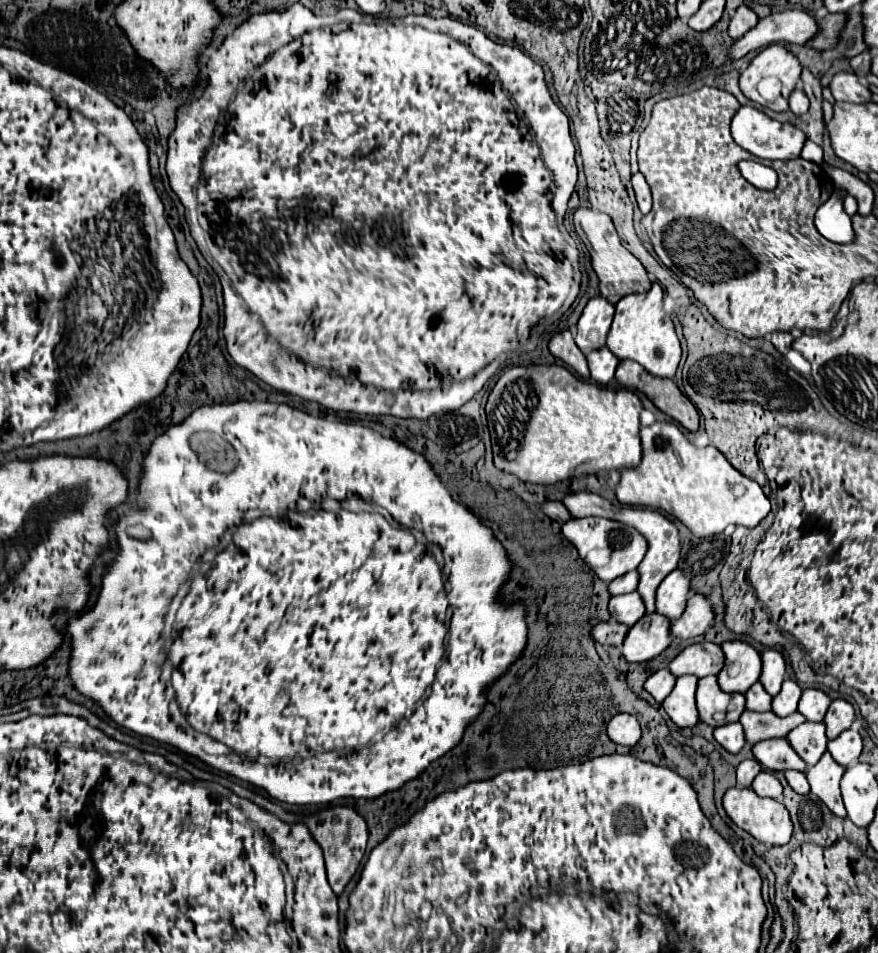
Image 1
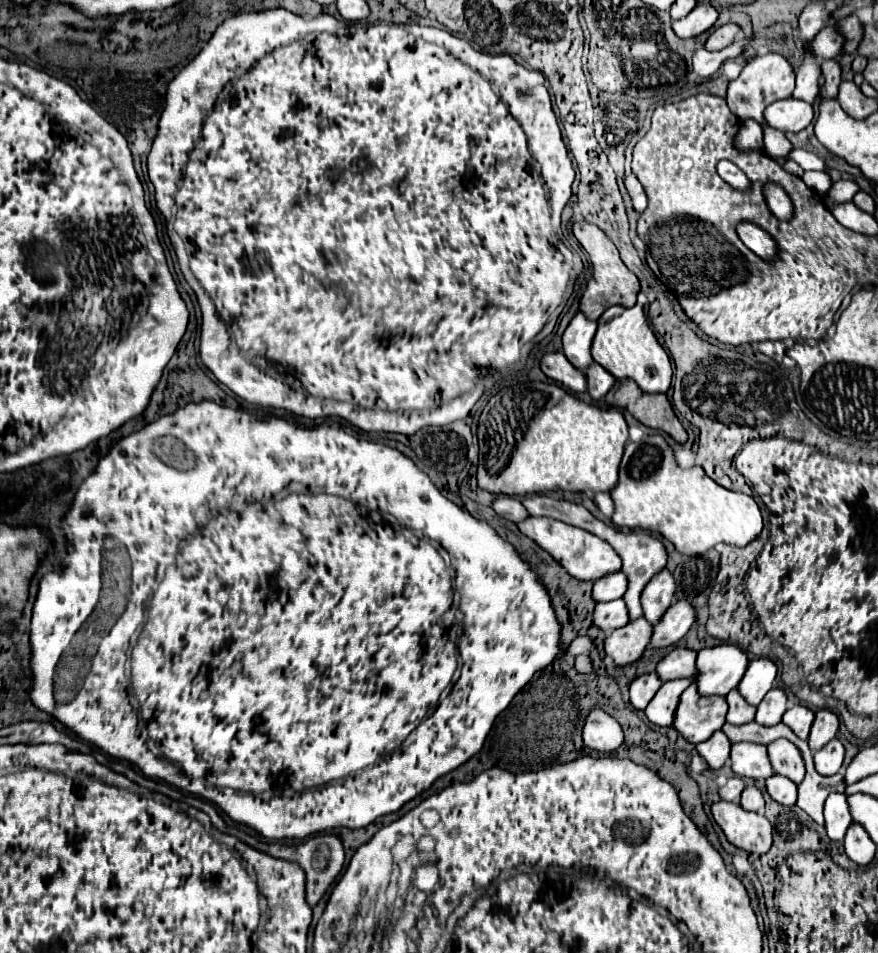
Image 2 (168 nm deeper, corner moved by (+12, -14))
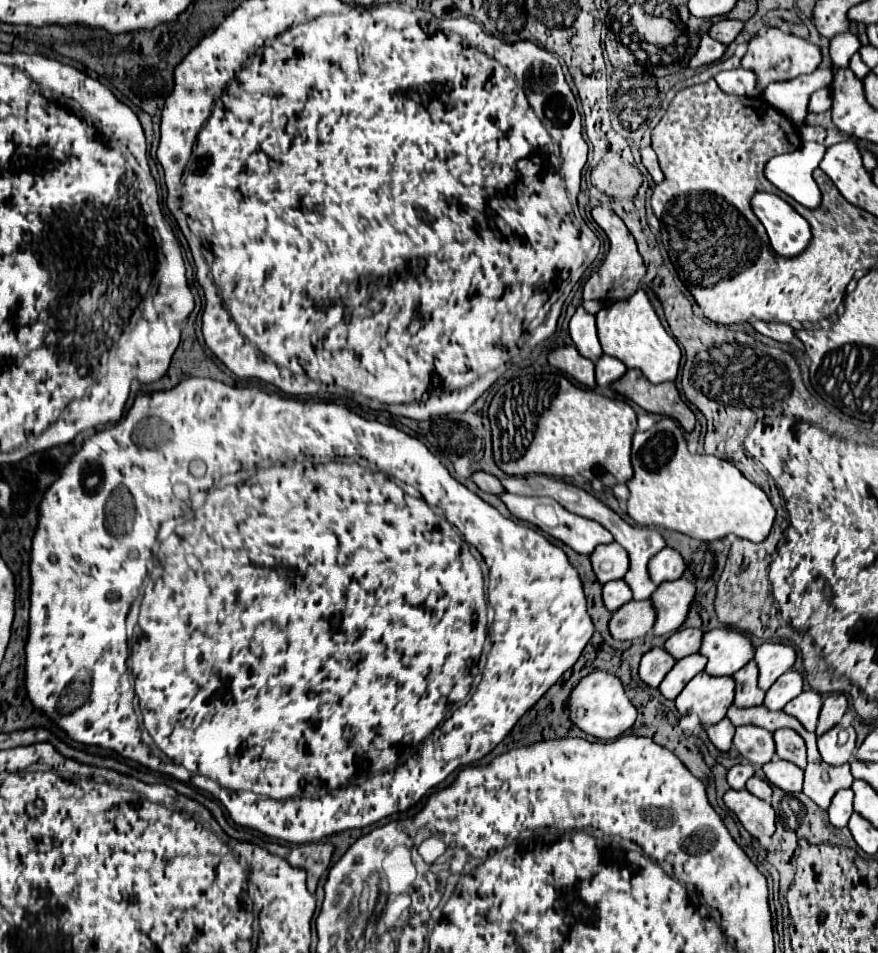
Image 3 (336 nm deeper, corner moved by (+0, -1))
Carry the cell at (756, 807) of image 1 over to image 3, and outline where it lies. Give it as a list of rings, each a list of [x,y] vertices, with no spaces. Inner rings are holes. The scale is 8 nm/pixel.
[[[731,789],[723,795],[723,801],[737,815],[741,825],[753,837],[773,835],[773,831],[775,831],[775,811],[769,803],[751,795],[747,789],[741,789],[741,791]]]

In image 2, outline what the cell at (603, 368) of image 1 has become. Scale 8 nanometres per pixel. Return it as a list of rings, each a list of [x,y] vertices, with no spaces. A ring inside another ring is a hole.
[[[591,364],[585,372],[585,378],[587,378],[587,390],[593,400],[601,400],[615,384],[615,378],[599,364]]]

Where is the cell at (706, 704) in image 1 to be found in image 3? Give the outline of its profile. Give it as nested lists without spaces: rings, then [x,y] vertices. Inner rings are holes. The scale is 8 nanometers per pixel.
[[[701,671],[677,695],[677,711],[681,715],[697,713],[703,725],[719,723],[733,703],[733,687],[733,677],[713,677]]]

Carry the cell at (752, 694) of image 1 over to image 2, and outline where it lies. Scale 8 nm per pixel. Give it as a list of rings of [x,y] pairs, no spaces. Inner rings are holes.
[[[737,690],[729,692],[729,696],[725,700],[729,704],[729,712],[727,712],[729,724],[749,724],[749,722],[753,722],[755,706],[751,706],[747,700],[743,700],[743,696]]]

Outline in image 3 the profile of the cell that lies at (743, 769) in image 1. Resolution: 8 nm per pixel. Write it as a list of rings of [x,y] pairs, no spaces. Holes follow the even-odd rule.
[[[735,765],[727,773],[727,781],[729,781],[731,789],[743,789],[747,779],[753,777],[753,773],[755,773],[755,769],[751,765]]]

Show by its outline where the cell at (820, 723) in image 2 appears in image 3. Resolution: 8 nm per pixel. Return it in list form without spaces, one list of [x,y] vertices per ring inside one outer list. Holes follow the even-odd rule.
[[[843,693],[827,695],[825,701],[823,701],[823,707],[821,707],[821,713],[819,713],[819,723],[817,723],[815,733],[823,735],[831,727],[835,727],[841,721],[845,711],[847,711],[847,699],[845,699]]]

